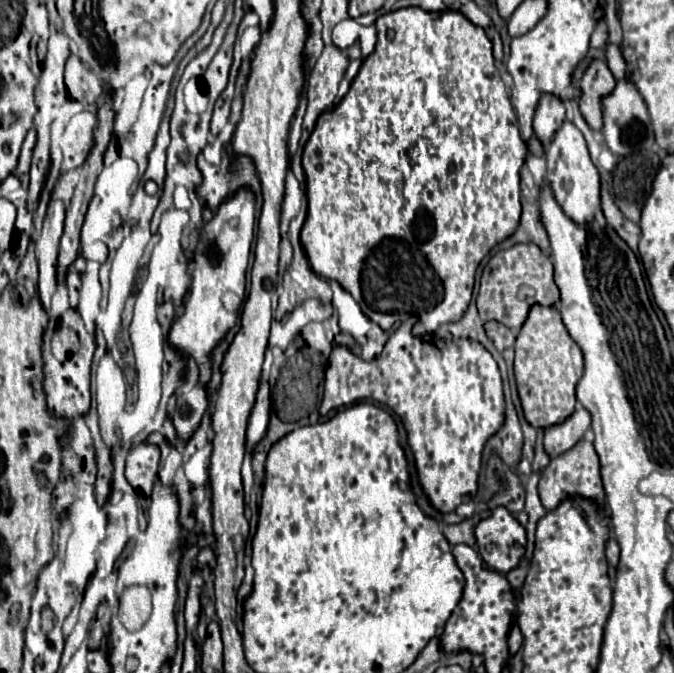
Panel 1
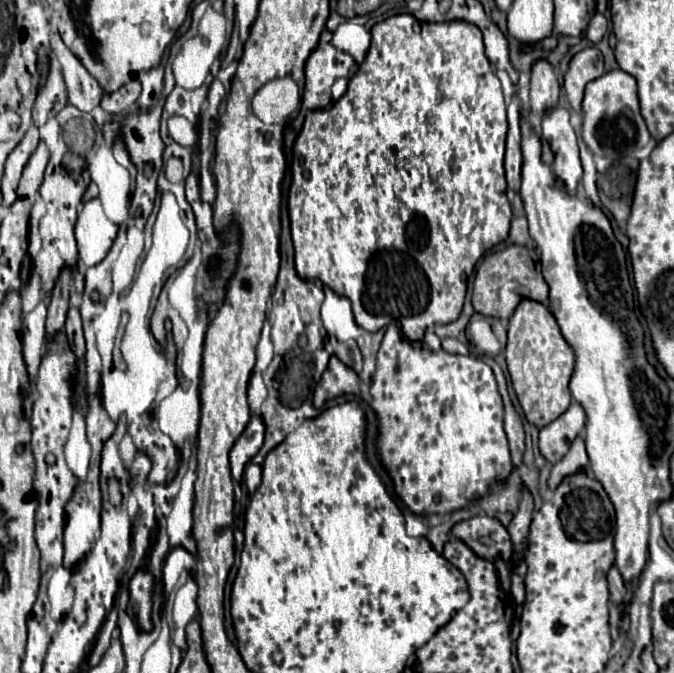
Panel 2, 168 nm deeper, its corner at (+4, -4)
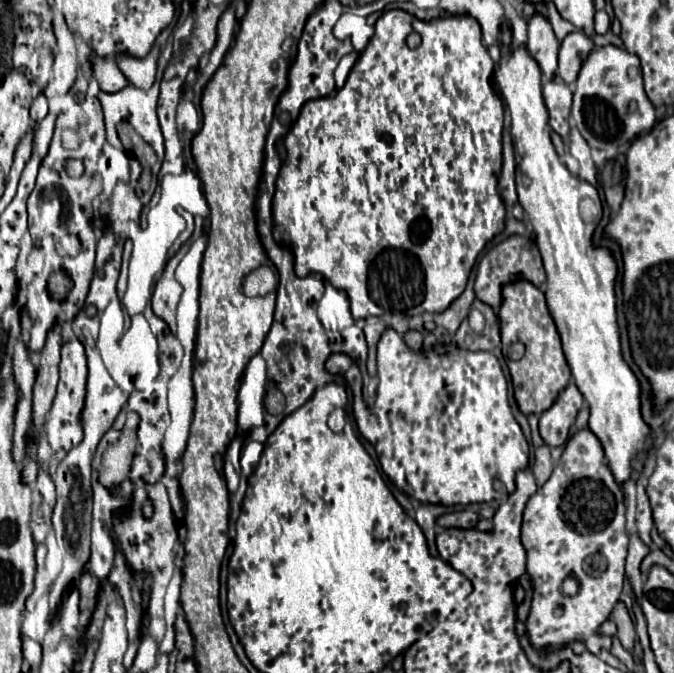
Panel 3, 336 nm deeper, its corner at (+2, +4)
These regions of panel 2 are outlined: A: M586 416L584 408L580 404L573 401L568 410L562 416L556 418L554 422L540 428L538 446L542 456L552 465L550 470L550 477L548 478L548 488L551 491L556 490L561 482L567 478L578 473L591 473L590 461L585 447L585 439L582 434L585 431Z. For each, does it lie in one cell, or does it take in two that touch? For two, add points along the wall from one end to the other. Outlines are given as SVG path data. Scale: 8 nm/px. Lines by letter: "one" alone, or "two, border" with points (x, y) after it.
A: two, border (581, 436), (579, 435), (565, 453), (552, 465)

